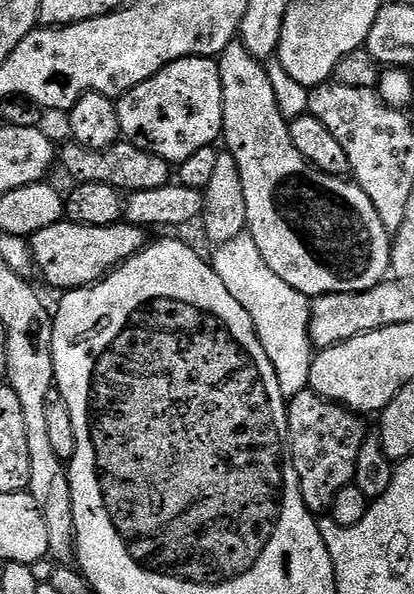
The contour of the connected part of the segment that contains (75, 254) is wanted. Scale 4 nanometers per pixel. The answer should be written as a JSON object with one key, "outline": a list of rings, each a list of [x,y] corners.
{"outline":[[[60,220],[30,235],[33,266],[53,289],[79,292],[82,286],[94,287],[148,245],[149,238],[143,234],[146,234],[144,227],[131,226],[126,220],[114,222],[112,226],[86,226]]]}

